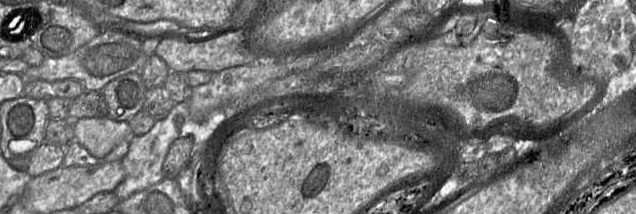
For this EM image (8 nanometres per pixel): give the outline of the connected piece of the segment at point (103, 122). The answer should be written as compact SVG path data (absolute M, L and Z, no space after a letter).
M79 118L73 124L75 140L92 156L102 158L125 138L133 137L126 121L102 118Z

